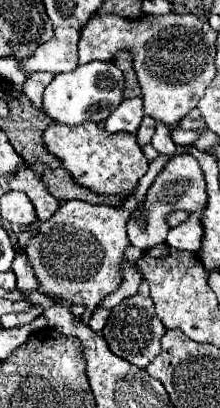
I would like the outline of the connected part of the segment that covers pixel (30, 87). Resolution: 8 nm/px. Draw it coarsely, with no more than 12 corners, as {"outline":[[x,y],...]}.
{"outline":[[32,73],[24,83],[24,93],[42,109],[42,93],[54,76]]}

